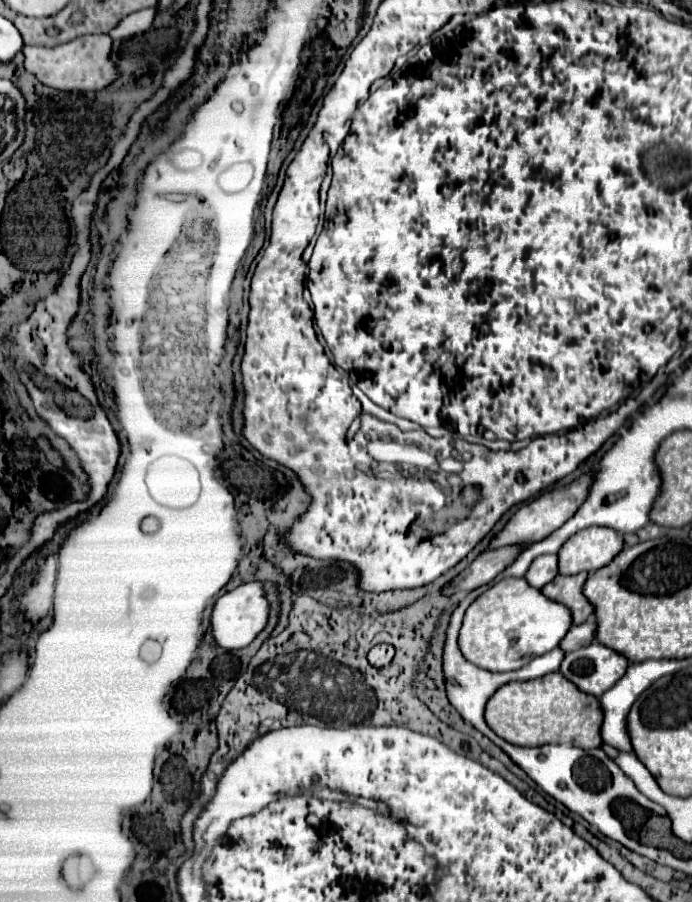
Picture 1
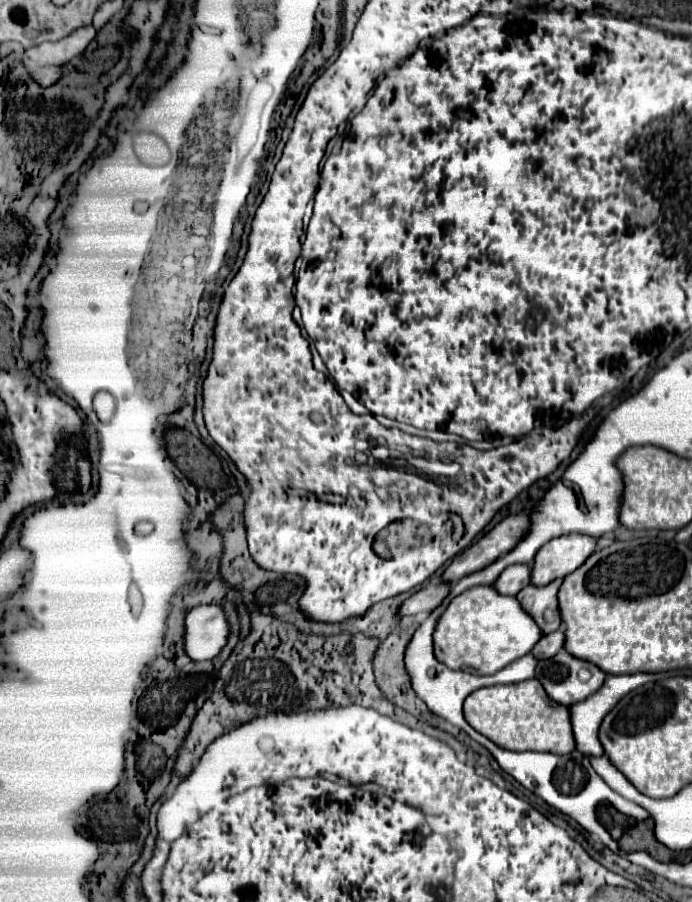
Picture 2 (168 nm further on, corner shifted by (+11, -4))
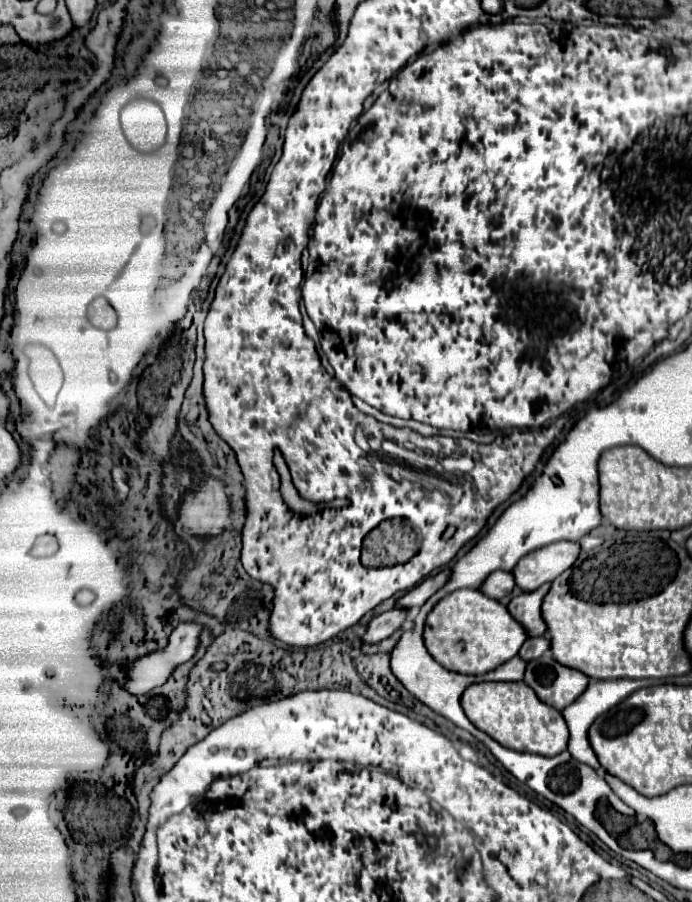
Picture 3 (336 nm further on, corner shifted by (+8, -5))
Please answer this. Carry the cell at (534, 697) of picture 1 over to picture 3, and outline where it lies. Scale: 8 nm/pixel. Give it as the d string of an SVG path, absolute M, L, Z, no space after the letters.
M524 681L518 683L476 683L462 695L462 709L466 717L500 745L516 751L530 751L554 757L566 751L568 727L560 711L548 707Z

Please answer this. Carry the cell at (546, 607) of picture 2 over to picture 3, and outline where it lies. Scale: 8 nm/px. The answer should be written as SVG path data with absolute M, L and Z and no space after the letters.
M546 583L544 587L538 587L536 591L522 593L508 603L508 611L518 623L524 625L530 637L540 637L548 629L542 617L542 599L548 589L550 589L550 583Z

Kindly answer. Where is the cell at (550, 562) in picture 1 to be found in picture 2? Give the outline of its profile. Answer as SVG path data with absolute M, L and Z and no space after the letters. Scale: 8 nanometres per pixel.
M509 566L505 568L497 582L493 584L495 590L499 590L501 594L509 594L509 596L515 596L519 590L523 590L525 586L529 586L529 574L531 574L531 568L529 566Z

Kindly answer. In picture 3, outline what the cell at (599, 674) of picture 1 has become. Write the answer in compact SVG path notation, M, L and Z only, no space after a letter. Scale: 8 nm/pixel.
M550 651L540 659L528 663L524 681L546 705L552 705L558 711L574 703L590 683L590 679L582 671L564 667L554 661Z

